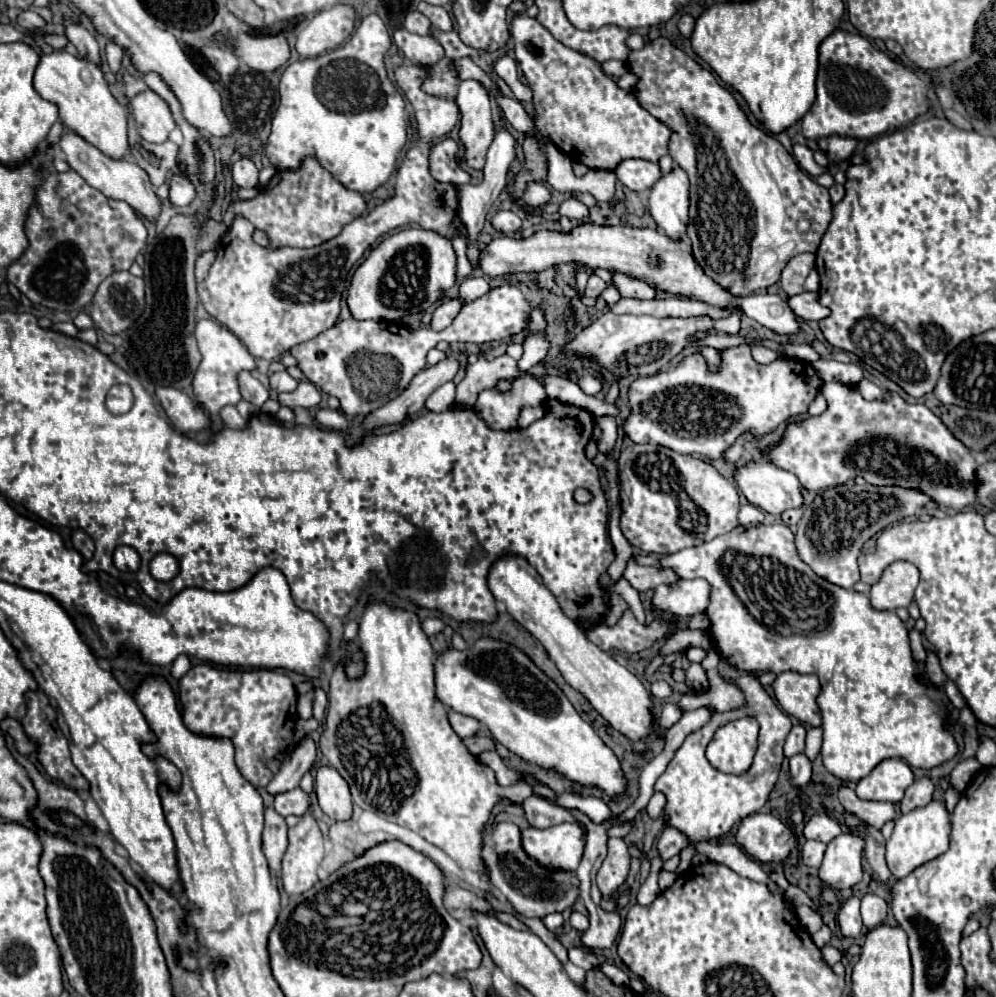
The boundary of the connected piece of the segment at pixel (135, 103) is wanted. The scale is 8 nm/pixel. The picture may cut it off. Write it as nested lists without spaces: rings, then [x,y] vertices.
[[[155,91],[139,93],[131,99],[131,107],[139,135],[149,143],[167,141],[169,133],[177,127],[171,117],[169,105]]]

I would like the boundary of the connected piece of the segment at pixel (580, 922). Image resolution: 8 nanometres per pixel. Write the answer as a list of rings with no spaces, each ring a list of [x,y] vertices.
[[[571,911],[571,915],[569,915],[569,923],[571,923],[571,927],[575,927],[575,929],[579,929],[579,931],[585,931],[587,927],[589,927],[589,919],[587,919],[587,915],[583,915],[583,913],[579,913],[579,911]]]

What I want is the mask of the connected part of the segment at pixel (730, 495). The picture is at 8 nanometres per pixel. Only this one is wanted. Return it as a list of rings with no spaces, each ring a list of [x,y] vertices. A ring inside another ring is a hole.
[[[631,445],[617,457],[619,471],[619,497],[621,497],[621,531],[627,541],[645,551],[657,555],[671,555],[685,547],[701,545],[717,535],[729,533],[739,525],[739,491],[729,483],[711,463],[701,461],[691,455],[675,453],[661,445]]]

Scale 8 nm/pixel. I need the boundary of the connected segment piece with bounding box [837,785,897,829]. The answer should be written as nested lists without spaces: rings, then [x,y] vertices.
[[[841,785],[839,791],[839,801],[845,807],[845,811],[857,815],[859,819],[863,819],[865,823],[881,829],[883,823],[893,821],[897,817],[895,813],[895,805],[893,803],[877,803],[877,801],[863,801],[855,795],[855,791],[847,785]]]

